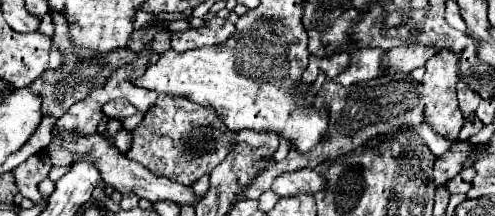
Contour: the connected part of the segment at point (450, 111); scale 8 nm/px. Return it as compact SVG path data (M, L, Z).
M440 51L428 63L424 65L426 73L422 79L422 97L424 97L424 123L428 123L438 135L442 135L448 143L458 141L458 131L464 123L462 111L458 107L456 99L456 67L458 67L458 57L452 51Z

